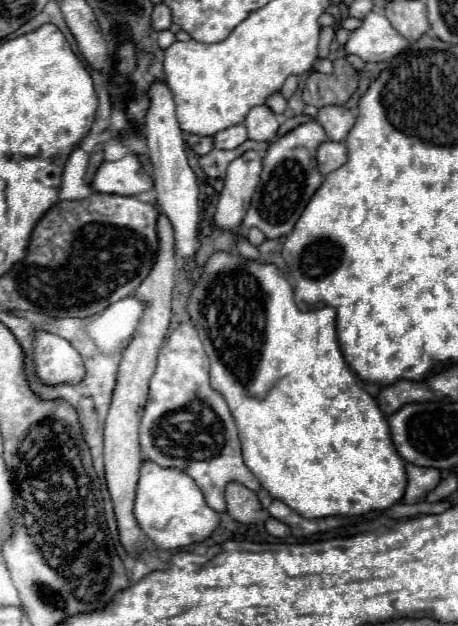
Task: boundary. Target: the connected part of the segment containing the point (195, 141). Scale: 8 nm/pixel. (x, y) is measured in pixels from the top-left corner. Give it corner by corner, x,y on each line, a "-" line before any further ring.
189,134
189,136
185,136
185,142
197,156
205,156
213,150
213,140
211,138
201,138
201,136

